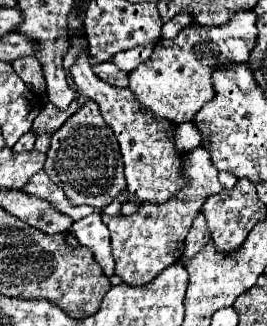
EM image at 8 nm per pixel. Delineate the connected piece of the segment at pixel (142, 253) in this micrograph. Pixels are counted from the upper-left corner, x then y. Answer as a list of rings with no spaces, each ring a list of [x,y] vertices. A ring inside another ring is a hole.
[[[197,147],[185,157],[183,173],[189,177],[185,189],[181,189],[173,199],[161,205],[141,203],[141,209],[131,217],[109,217],[101,215],[103,223],[111,231],[111,249],[115,257],[115,275],[127,285],[147,285],[151,283],[165,267],[177,263],[183,255],[183,243],[189,233],[189,227],[195,215],[201,211],[207,197],[219,193],[223,187],[217,181],[217,167],[211,163],[207,149]]]

